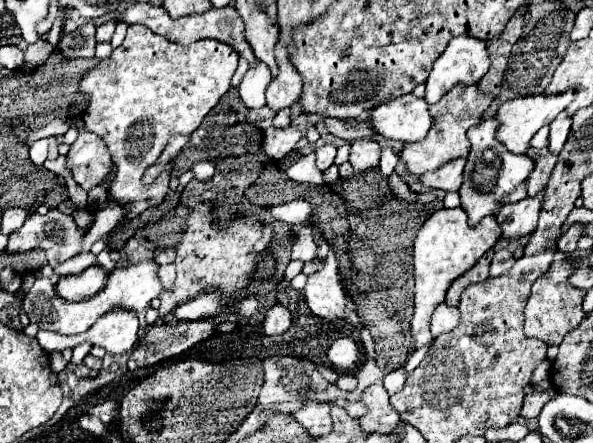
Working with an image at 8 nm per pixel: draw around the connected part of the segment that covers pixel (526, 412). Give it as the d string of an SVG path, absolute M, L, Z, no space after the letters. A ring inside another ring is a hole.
M555 389L548 391L536 391L536 393L532 393L532 395L526 395L526 399L524 399L524 407L522 407L520 415L522 415L522 417L526 417L526 419L536 417L536 415L542 411L544 403L547 403L555 395Z

